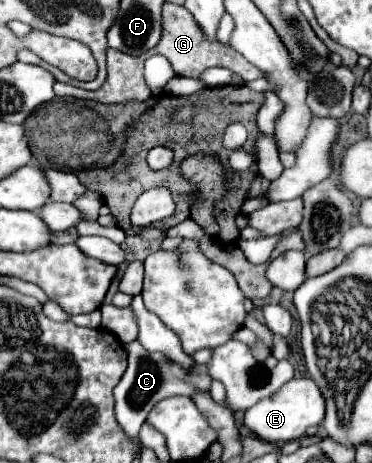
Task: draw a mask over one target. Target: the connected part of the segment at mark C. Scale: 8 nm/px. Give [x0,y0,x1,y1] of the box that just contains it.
[113,340,213,440]

